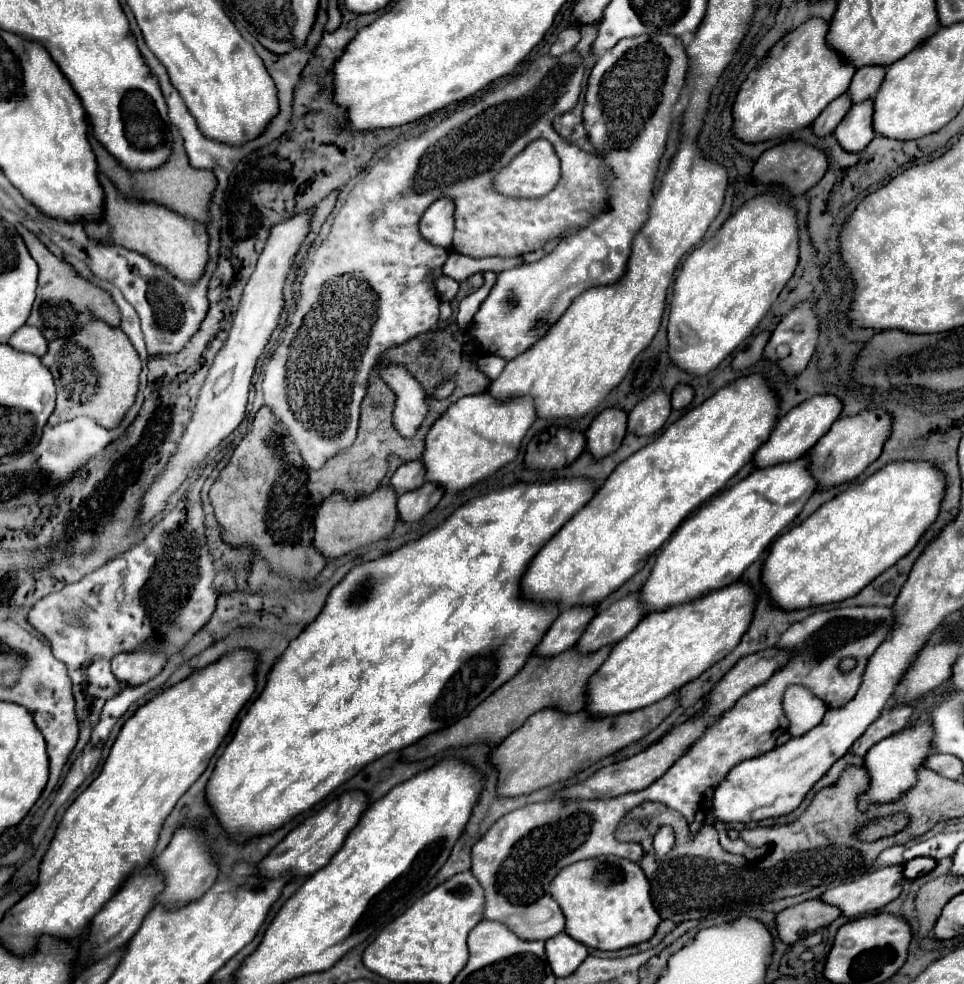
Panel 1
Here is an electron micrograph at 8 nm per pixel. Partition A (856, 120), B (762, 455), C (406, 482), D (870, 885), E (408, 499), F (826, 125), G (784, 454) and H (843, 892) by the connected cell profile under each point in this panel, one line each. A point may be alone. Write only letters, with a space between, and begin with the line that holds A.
A
B G
C
D H
E
F

